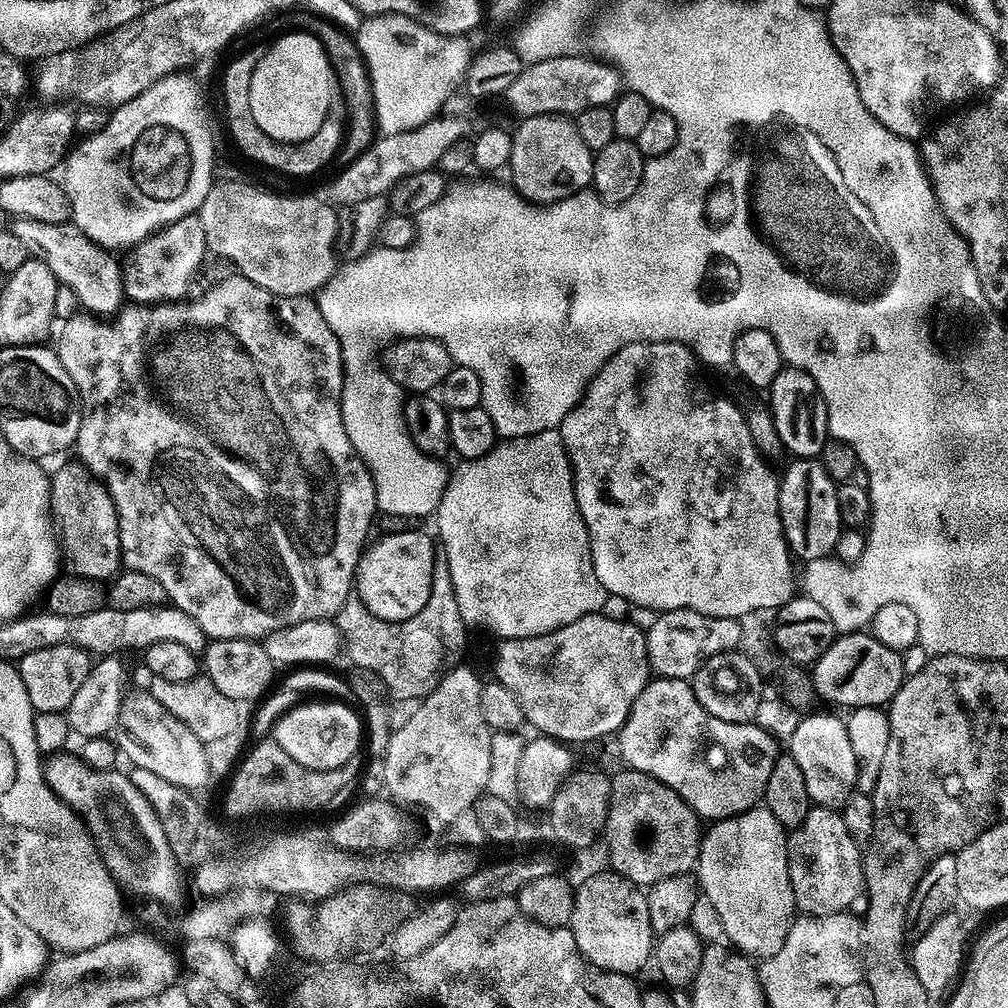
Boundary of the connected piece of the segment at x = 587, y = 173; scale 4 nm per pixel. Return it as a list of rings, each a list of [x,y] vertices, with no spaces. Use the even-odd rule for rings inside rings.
[[[563,114],[525,116],[520,122],[512,132],[507,171],[512,172],[511,187],[522,199],[541,206],[556,205],[591,185],[594,153],[586,142],[582,142],[582,134],[578,134],[569,117]]]

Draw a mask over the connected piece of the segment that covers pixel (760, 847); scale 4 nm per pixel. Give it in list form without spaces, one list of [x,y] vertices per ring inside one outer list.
[[[757,806],[729,820],[718,820],[703,833],[698,861],[698,888],[710,898],[722,920],[727,943],[749,957],[771,958],[782,950],[798,909],[788,873],[788,836],[770,810]]]

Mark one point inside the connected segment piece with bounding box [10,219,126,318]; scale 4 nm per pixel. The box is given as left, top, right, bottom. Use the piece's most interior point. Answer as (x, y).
(79, 264)

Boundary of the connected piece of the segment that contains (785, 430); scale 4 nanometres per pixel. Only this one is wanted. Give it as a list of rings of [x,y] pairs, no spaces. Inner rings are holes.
[[[781,367],[780,373],[766,390],[767,407],[774,418],[774,426],[778,430],[778,438],[785,449],[796,458],[816,458],[825,444],[829,443],[828,407],[810,374],[797,368]]]

